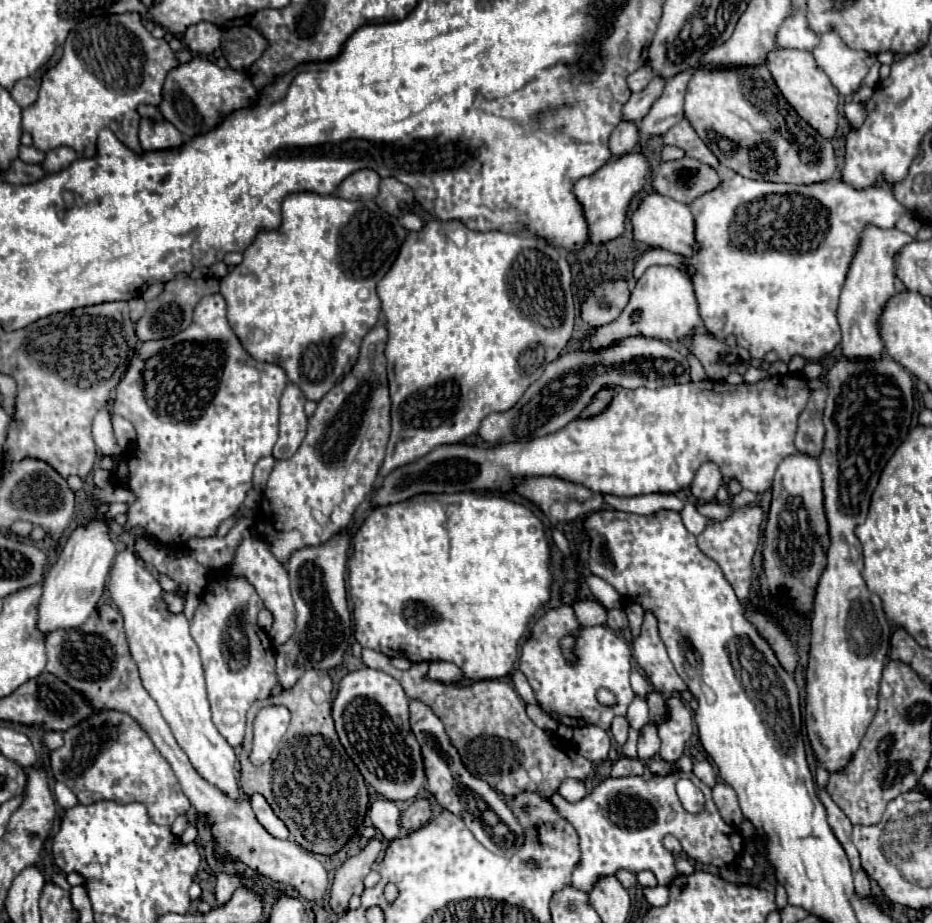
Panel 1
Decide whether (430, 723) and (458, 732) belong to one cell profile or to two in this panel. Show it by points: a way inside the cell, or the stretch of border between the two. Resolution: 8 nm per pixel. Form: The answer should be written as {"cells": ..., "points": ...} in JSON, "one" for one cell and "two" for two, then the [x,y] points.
{"cells":"two","points":[[410,700],[425,703],[441,719],[453,747],[457,749],[463,765],[469,771]]}

